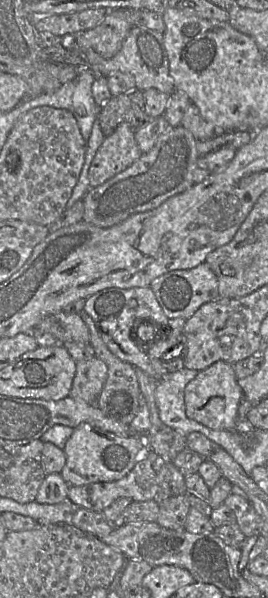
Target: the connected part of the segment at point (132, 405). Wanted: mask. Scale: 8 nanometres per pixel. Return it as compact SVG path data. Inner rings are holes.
M84 311L79 314L87 325L90 333L90 344L95 350L95 355L101 359L108 368L108 375L105 385L96 402L97 407L108 417L123 424L130 425L136 416L143 397L140 392L139 382L136 376L136 369L131 364L120 360L114 355L103 342L93 319Z

